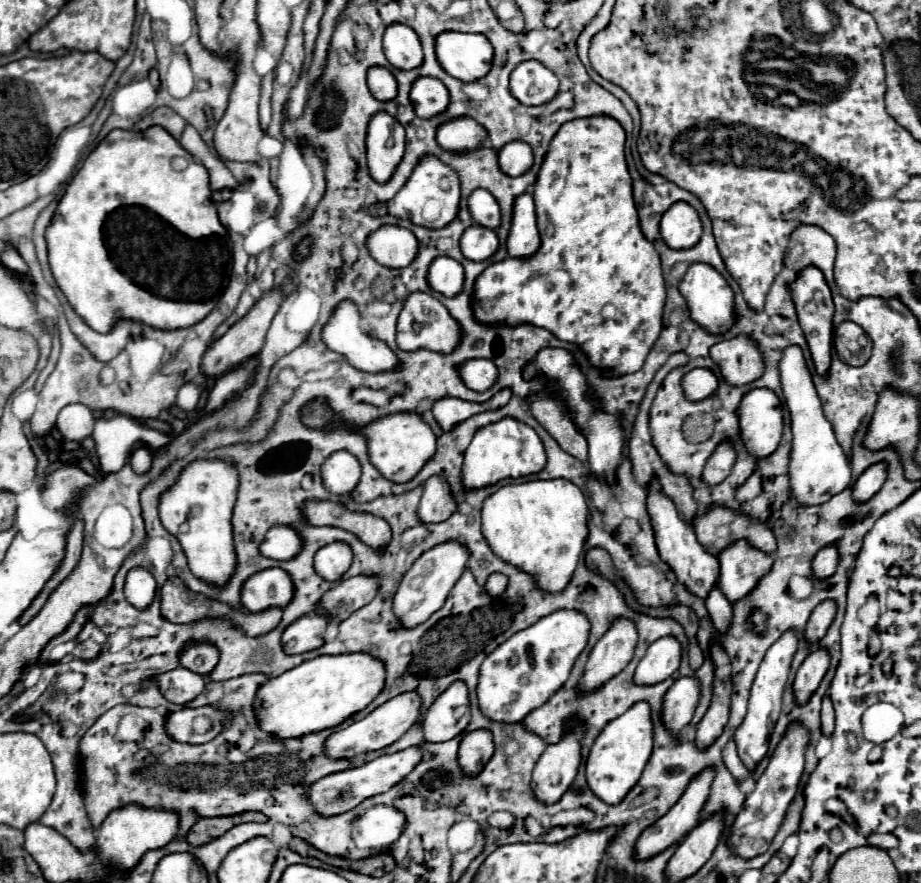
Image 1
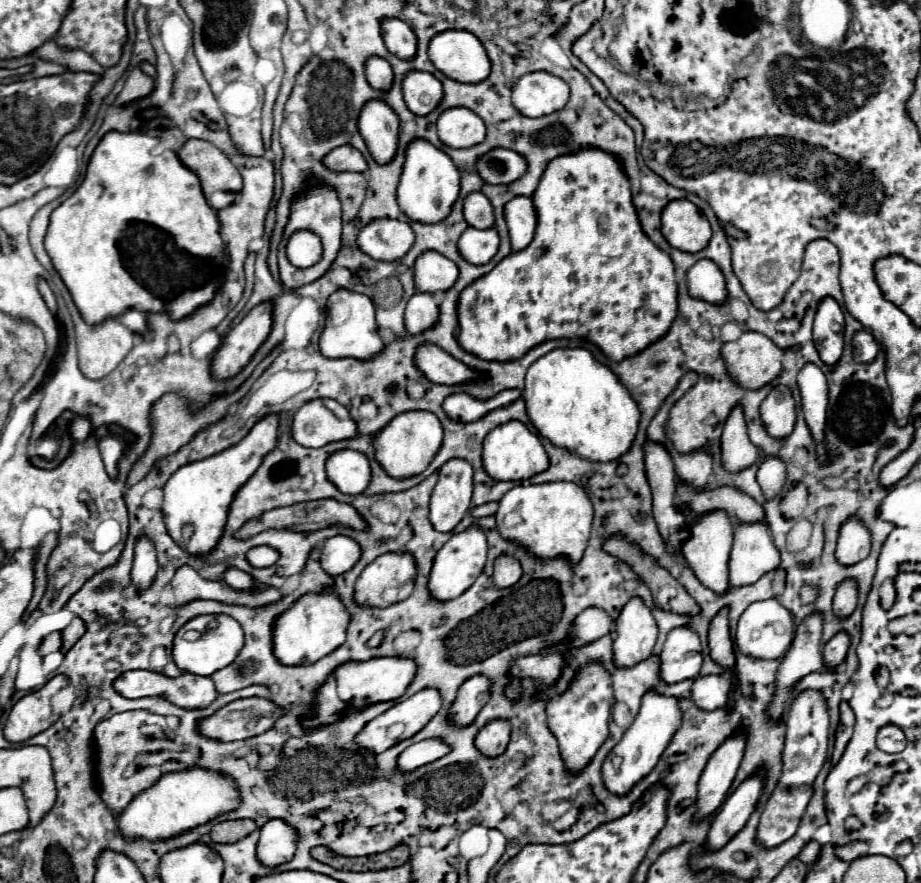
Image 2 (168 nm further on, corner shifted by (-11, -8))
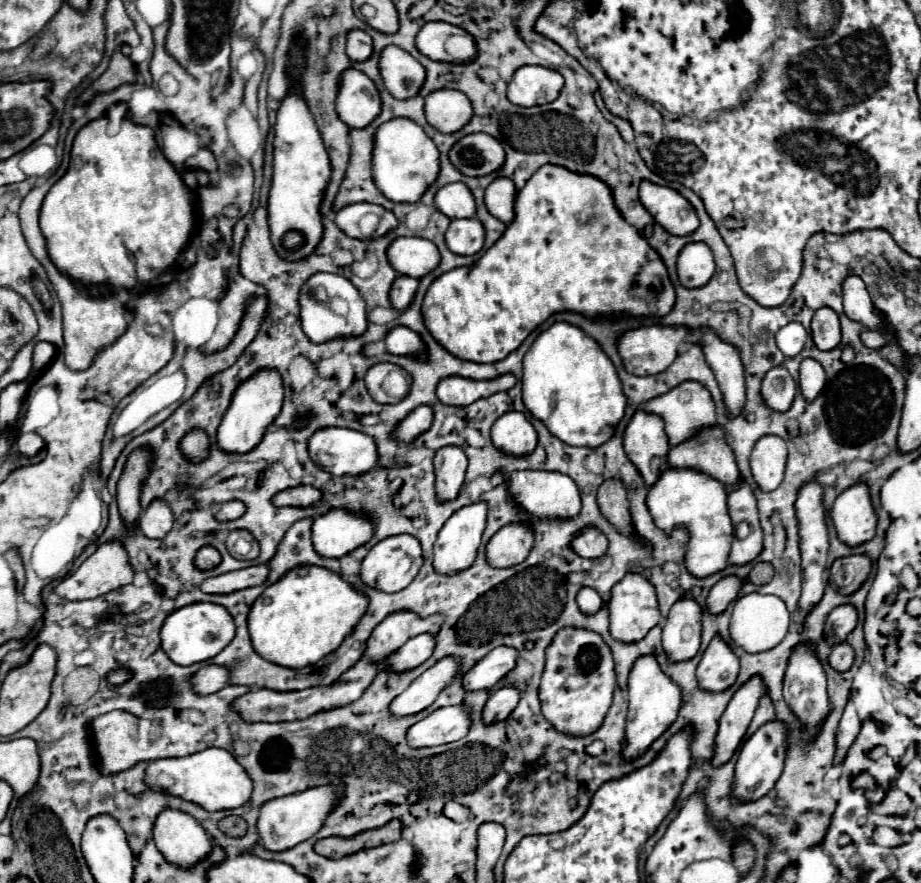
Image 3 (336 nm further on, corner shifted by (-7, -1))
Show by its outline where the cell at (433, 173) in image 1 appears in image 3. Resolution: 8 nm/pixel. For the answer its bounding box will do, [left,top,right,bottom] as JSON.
[371,118,439,202]

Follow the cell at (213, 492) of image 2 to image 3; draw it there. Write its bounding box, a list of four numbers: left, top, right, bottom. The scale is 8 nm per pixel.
[217,368,283,454]

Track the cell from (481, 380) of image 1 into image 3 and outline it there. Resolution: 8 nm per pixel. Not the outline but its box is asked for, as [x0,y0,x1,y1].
[385,326,425,356]

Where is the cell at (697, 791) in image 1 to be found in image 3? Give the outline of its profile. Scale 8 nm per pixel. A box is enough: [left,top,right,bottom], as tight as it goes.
[713,676,763,764]

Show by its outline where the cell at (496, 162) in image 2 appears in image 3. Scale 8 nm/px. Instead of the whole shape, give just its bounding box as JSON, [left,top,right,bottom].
[449,134,505,176]

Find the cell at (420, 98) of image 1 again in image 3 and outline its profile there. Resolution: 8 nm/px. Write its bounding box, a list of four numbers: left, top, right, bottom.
[379,46,425,100]

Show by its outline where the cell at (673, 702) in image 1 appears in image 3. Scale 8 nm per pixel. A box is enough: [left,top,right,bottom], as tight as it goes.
[697,636,739,692]

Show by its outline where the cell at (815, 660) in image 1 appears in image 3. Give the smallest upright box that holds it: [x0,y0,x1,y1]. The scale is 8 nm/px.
[825,604,857,646]

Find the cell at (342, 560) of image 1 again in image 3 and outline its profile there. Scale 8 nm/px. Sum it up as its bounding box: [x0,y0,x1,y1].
[311,508,373,558]

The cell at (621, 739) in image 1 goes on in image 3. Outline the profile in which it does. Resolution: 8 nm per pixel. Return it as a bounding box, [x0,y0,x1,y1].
[623,656,681,760]

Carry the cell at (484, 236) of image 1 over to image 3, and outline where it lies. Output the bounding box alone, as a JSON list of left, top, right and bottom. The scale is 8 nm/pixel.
[445,218,485,256]

